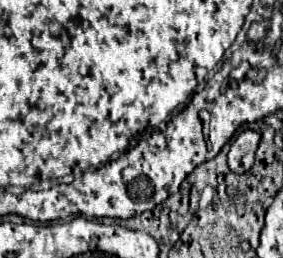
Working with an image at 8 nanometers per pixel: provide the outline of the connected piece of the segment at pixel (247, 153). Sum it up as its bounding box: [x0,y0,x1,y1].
[227,129,261,173]

